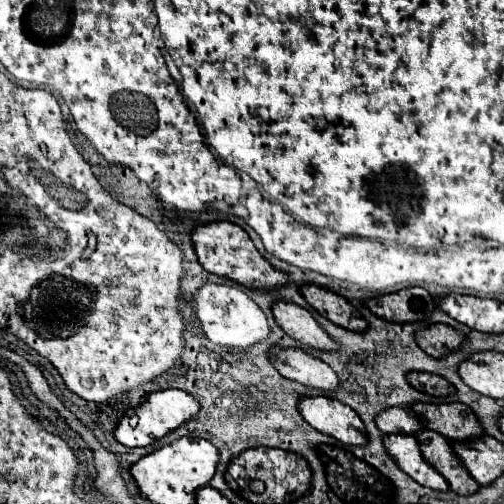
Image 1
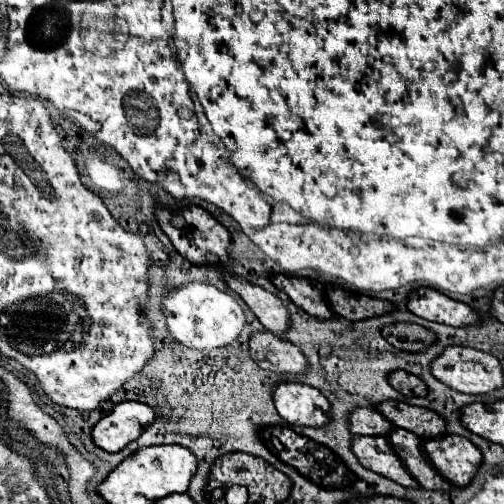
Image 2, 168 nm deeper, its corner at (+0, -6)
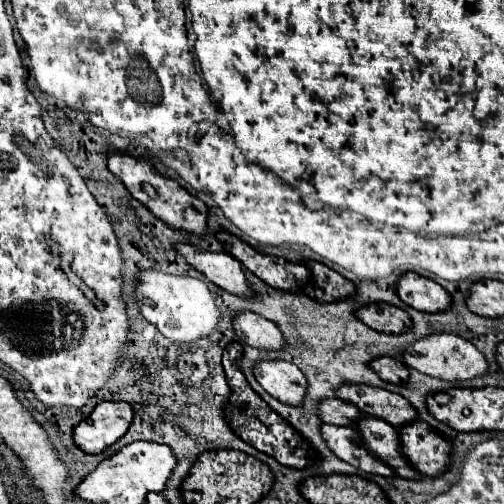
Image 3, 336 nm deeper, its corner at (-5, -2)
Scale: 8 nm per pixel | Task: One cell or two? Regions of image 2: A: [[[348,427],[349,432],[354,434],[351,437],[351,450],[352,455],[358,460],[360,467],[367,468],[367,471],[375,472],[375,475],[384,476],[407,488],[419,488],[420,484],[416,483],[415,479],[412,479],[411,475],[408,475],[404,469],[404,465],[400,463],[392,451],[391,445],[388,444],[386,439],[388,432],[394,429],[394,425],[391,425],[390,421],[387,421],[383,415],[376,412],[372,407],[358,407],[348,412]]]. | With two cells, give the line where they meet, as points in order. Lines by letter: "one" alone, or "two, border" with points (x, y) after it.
A: two, border (354, 436), (363, 434), (382, 435), (385, 437)

